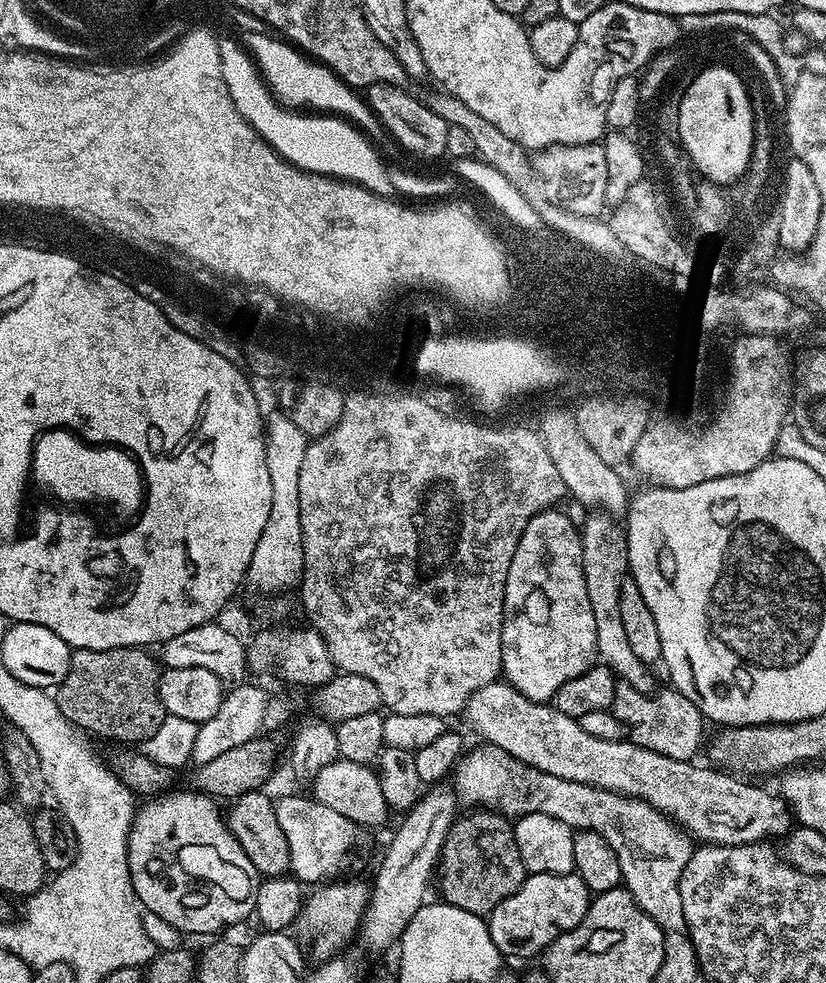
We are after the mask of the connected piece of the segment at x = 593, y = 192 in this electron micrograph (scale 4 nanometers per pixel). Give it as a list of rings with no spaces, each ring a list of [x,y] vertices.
[[[603,143],[555,144],[539,149],[531,157],[535,172],[544,180],[545,185],[554,186],[550,194],[551,201],[570,209],[576,216],[600,216],[605,207],[606,190],[606,152]]]

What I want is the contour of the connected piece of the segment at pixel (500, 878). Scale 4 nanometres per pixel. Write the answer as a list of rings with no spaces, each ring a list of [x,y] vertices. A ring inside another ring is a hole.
[[[499,814],[476,815],[480,816],[461,815],[448,827],[446,842],[442,846],[438,861],[438,884],[440,880],[443,903],[456,909],[457,913],[469,912],[475,916],[487,917],[488,913],[494,910],[494,906],[498,906],[498,902],[510,898],[510,894],[514,894],[514,890],[522,886],[526,869],[522,854],[518,854],[513,821]]]

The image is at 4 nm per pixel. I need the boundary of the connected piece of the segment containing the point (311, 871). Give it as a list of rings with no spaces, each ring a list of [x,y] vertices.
[[[308,794],[284,796],[275,801],[275,806],[278,826],[282,826],[282,834],[286,834],[286,846],[290,846],[291,875],[305,886],[316,886],[335,877],[348,851],[356,844],[358,825],[350,822],[350,818],[330,810],[330,806],[322,806],[322,802],[312,799]]]

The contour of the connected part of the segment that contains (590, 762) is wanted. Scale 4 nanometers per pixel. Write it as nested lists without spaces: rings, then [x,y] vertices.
[[[507,682],[487,684],[480,690],[474,690],[474,694],[470,694],[464,705],[462,716],[463,719],[468,719],[469,726],[480,735],[481,741],[506,750],[508,755],[523,764],[546,774],[554,774],[554,778],[595,784],[597,788],[606,788],[611,792],[620,792],[623,796],[632,796],[636,800],[645,800],[680,825],[689,836],[704,844],[759,844],[772,838],[768,836],[782,838],[794,827],[794,813],[790,805],[775,791],[767,792],[766,789],[759,788],[756,782],[749,782],[728,770],[715,766],[703,768],[699,762],[678,761],[666,754],[646,750],[646,746],[638,746],[627,738],[594,738],[594,734],[586,734],[586,730],[582,730],[579,720],[562,714],[562,710],[551,703],[526,698]]]

